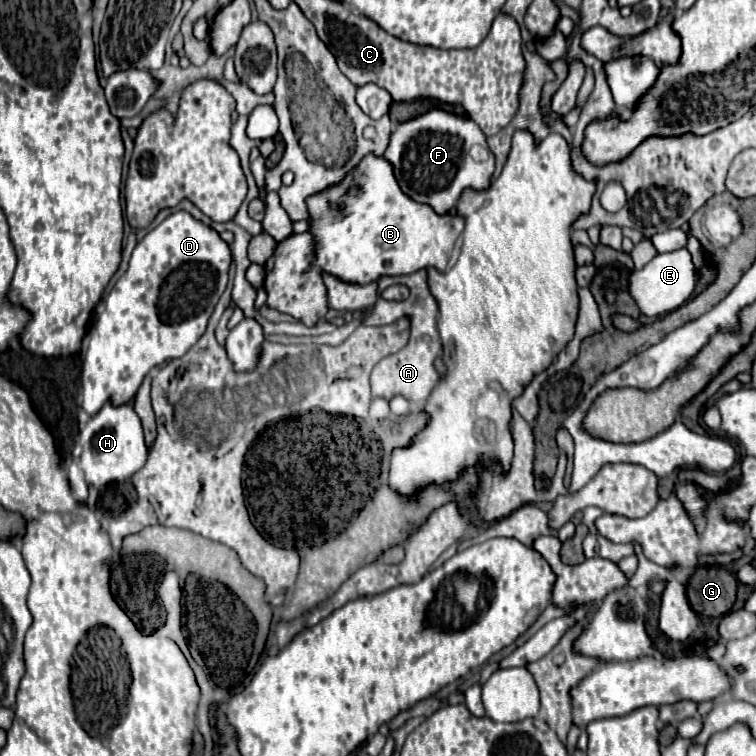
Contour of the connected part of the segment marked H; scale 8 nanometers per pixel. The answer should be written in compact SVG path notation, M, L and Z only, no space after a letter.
M106 402L98 414L92 416L88 426L80 434L80 468L84 472L84 478L88 484L96 488L104 488L110 482L124 482L134 472L138 472L148 456L148 448L144 442L144 430L142 422L138 420L138 414L134 412L134 406L120 404L114 406Z

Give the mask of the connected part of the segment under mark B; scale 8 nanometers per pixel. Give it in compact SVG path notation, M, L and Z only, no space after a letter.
M368 154L352 172L348 172L348 176L340 184L310 196L306 202L310 208L310 224L312 224L310 232L314 236L316 246L316 256L312 264L320 272L328 272L352 284L368 284L378 280L380 276L412 274L428 266L444 272L452 248L456 244L456 238L462 234L466 222L458 214L440 216L430 206L410 200L400 190L390 162L386 162L384 158L376 158L374 154Z

